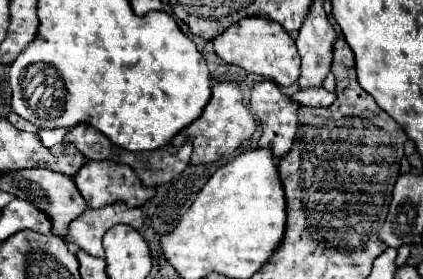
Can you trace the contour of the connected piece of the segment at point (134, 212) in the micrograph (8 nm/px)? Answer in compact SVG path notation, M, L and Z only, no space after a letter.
M113 203L101 209L87 209L75 221L71 221L65 239L67 243L83 249L89 255L103 257L101 237L117 223L125 223L139 229L143 225L143 213L141 209L129 209L125 203Z

